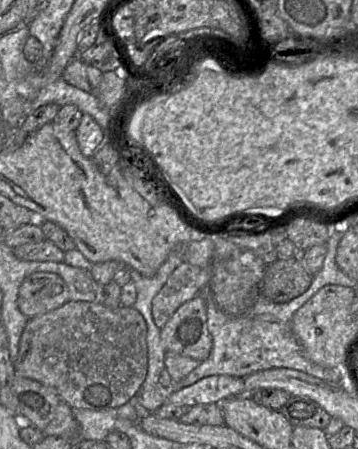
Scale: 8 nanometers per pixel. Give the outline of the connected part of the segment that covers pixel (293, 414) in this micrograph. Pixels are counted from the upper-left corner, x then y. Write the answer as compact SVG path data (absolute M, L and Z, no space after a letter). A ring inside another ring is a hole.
M290 395L279 411L293 426L324 430L331 419L331 416L318 403L303 396Z

